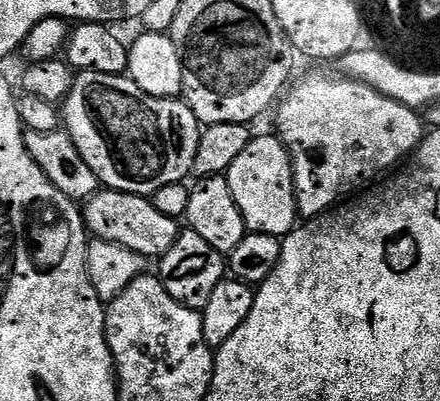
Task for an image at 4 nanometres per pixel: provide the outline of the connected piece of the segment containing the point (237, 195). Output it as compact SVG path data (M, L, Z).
M278 136L252 137L245 152L241 152L237 160L233 160L225 177L233 192L233 200L237 200L237 208L241 208L241 216L250 233L268 234L282 240L295 229L297 207L293 168L291 158L287 155L287 150Z

